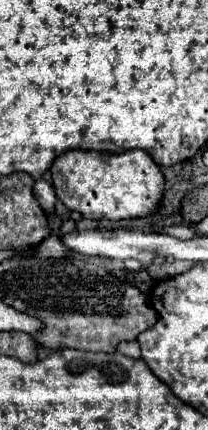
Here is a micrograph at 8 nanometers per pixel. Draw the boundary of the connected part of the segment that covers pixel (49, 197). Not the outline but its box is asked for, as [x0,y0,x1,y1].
[35,180,57,214]

